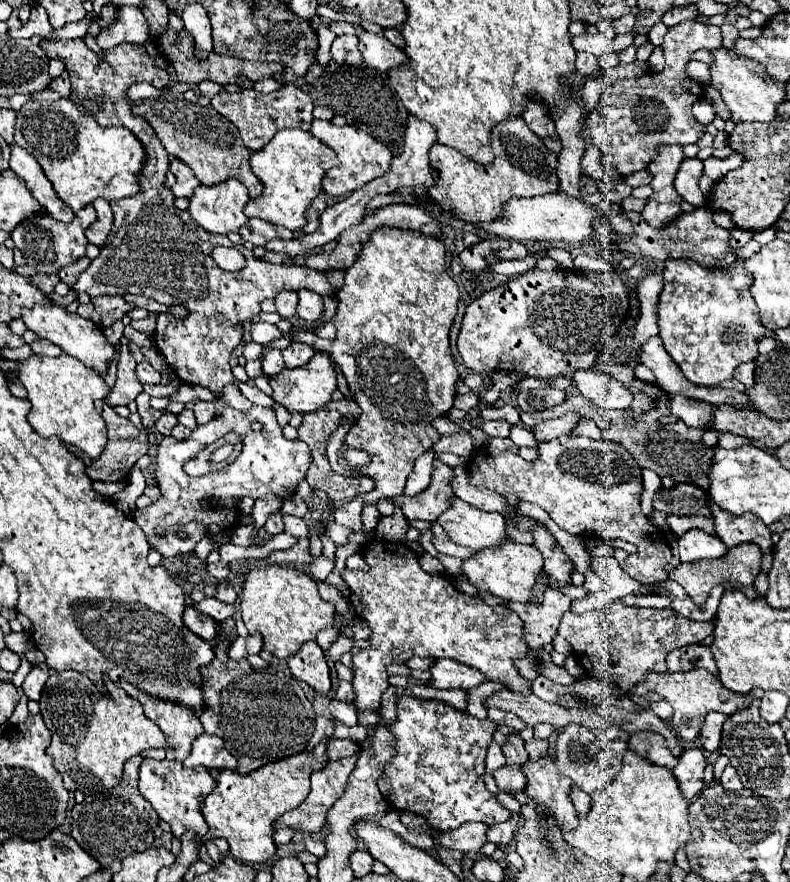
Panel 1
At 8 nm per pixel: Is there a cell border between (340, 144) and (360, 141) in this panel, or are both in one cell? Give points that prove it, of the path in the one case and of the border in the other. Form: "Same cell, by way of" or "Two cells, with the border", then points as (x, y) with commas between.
Same cell, by way of (350, 140)

